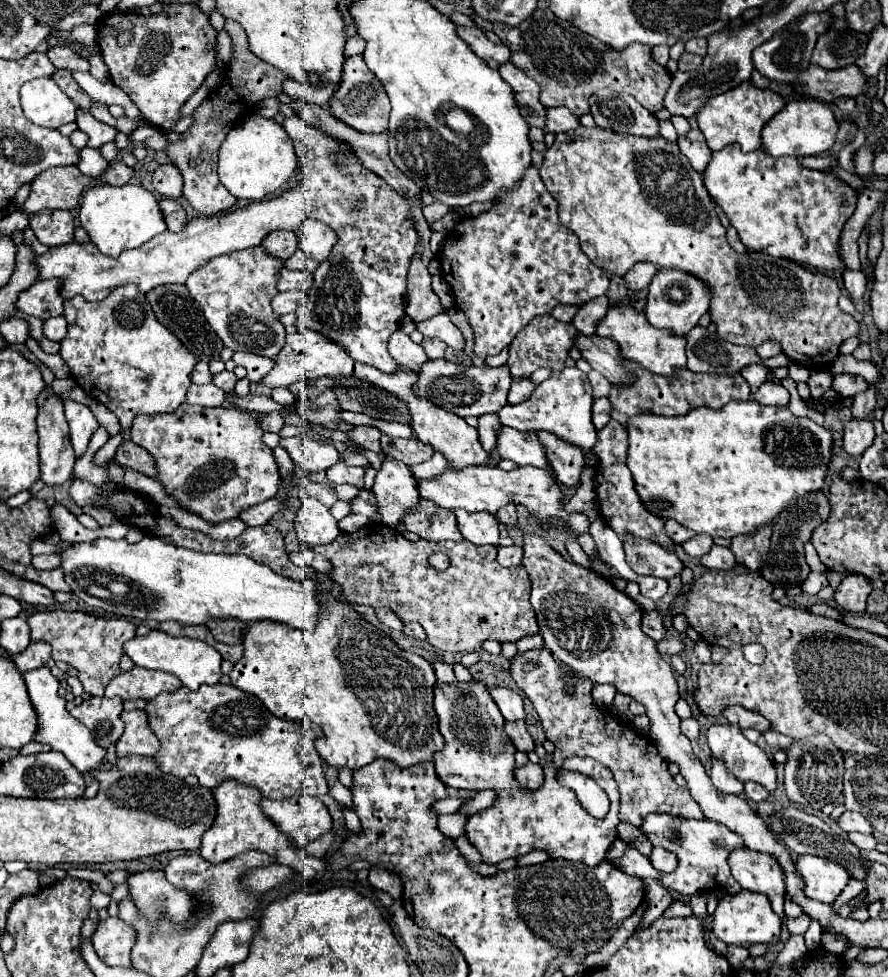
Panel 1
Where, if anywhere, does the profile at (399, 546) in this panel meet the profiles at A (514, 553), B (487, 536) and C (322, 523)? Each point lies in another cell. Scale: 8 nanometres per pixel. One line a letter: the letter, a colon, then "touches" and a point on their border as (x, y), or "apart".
A: touches (504, 565)
B: touches (479, 545)
C: touches (327, 543)

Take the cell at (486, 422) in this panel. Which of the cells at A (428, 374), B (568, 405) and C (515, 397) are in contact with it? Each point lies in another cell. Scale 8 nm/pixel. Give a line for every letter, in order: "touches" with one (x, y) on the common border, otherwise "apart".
A: touches (486, 413)
B: touches (498, 419)
C: apart

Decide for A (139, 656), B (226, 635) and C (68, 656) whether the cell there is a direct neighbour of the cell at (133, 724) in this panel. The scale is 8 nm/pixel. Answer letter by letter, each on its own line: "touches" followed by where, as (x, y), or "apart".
A: apart
B: apart
C: apart

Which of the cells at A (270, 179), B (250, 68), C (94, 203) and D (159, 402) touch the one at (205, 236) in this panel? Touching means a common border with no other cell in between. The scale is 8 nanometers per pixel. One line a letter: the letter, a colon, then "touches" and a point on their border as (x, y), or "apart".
A: touches (263, 199)
B: touches (213, 215)
C: touches (124, 249)
D: touches (108, 294)

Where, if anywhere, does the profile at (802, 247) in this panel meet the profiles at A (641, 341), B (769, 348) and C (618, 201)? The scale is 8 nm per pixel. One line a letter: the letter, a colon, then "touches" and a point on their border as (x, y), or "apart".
A: apart
B: apart
C: touches (789, 259)

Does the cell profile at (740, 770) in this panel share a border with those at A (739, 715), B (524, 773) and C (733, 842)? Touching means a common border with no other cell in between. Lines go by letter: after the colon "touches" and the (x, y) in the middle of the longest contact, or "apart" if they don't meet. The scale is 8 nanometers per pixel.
A: touches (735, 725)
B: apart
C: apart

